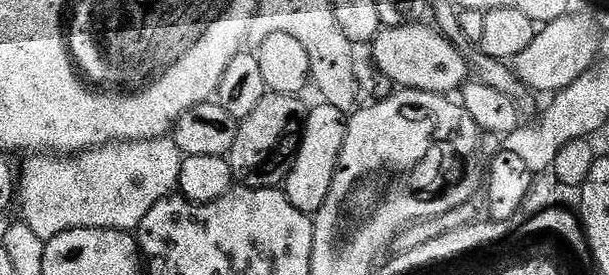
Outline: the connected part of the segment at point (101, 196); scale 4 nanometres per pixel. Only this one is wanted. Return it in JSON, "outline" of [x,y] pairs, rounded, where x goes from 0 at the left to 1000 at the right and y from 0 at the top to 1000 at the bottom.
{"outline":[[[282,498],[250,502],[233,516],[189,516],[118,567],[82,567],[67,553],[31,618],[31,742],[41,771],[38,807],[67,869],[130,829],[223,840],[225,822],[261,742],[292,687],[299,553]]]}

